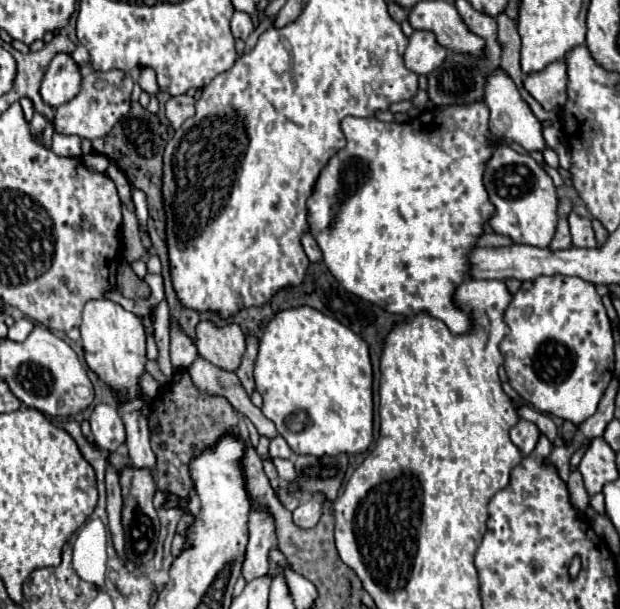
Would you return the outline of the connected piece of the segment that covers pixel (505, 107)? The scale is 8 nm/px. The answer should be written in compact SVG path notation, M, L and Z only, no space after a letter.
M497 69L489 75L489 81L485 85L485 103L487 103L489 113L491 113L489 131L493 135L511 139L511 141L519 143L521 147L525 147L527 151L543 151L545 149L545 141L541 135L541 123L535 119L529 105L521 99L515 83L507 77L507 73L503 69Z

